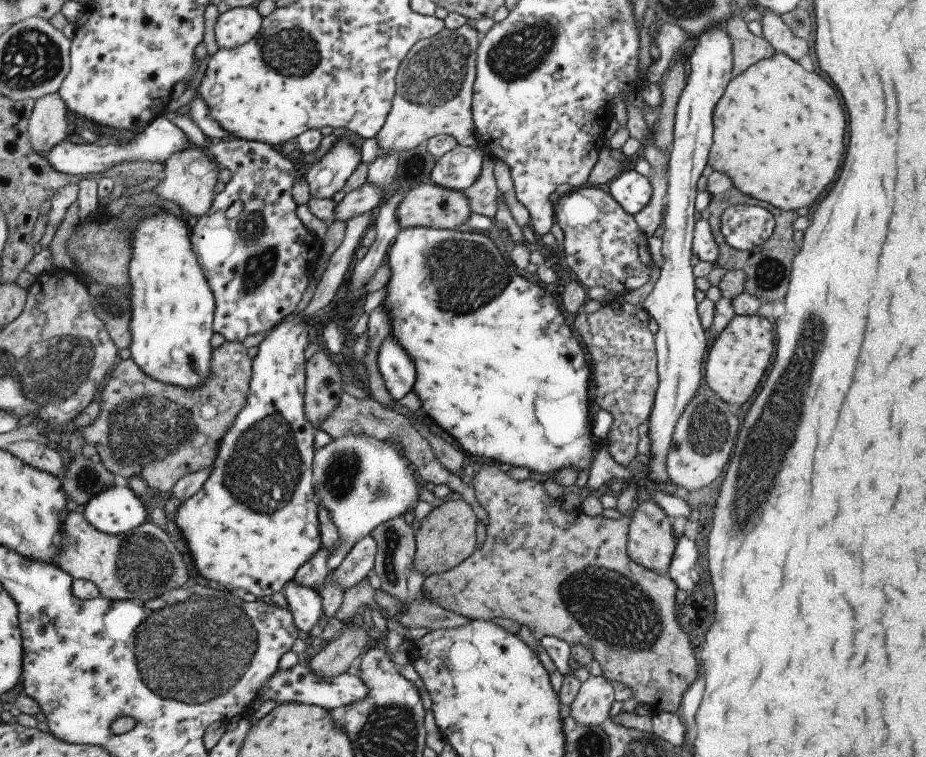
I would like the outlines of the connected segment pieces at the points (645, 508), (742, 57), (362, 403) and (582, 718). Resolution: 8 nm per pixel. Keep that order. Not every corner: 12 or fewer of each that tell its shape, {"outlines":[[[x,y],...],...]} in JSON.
{"outlines":[[[640,499],[628,512],[627,556],[668,574],[673,553],[669,517]],[[733,3],[724,24],[731,38],[731,78],[775,54],[767,40],[753,36]],[[343,392],[319,422],[330,438],[393,438],[417,477],[445,484],[486,528],[475,492],[447,472],[402,410]],[[603,676],[581,682],[571,702],[577,724],[600,725],[614,701]]]}

